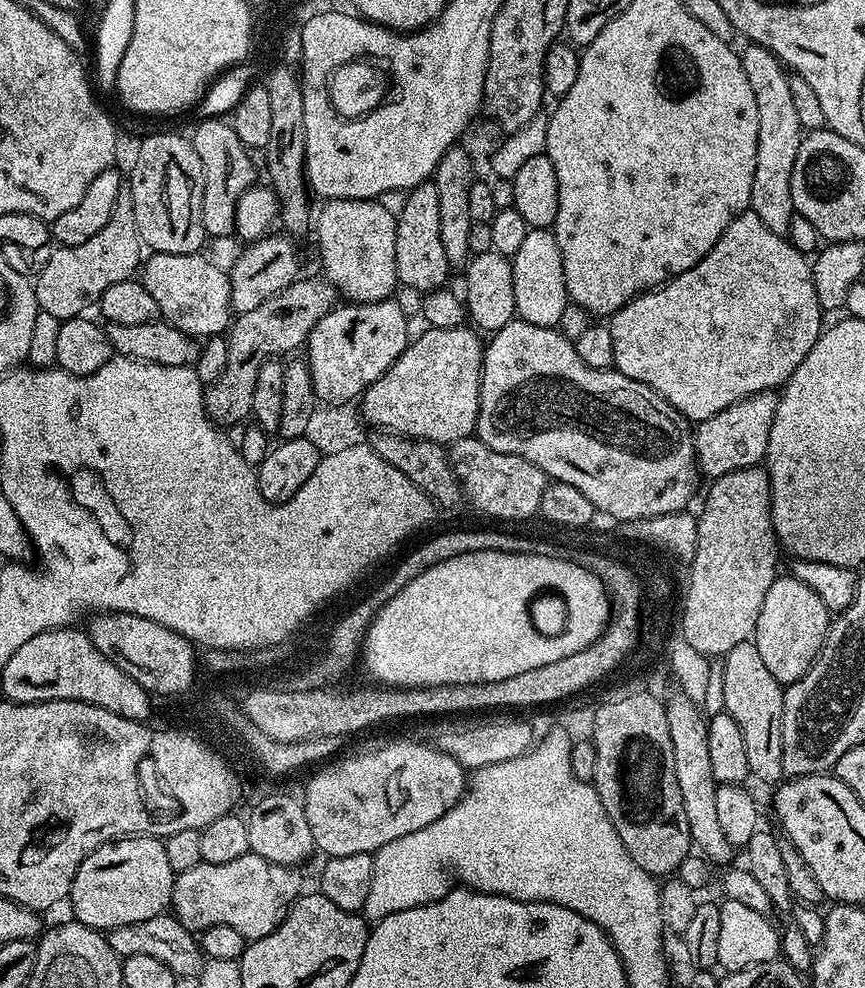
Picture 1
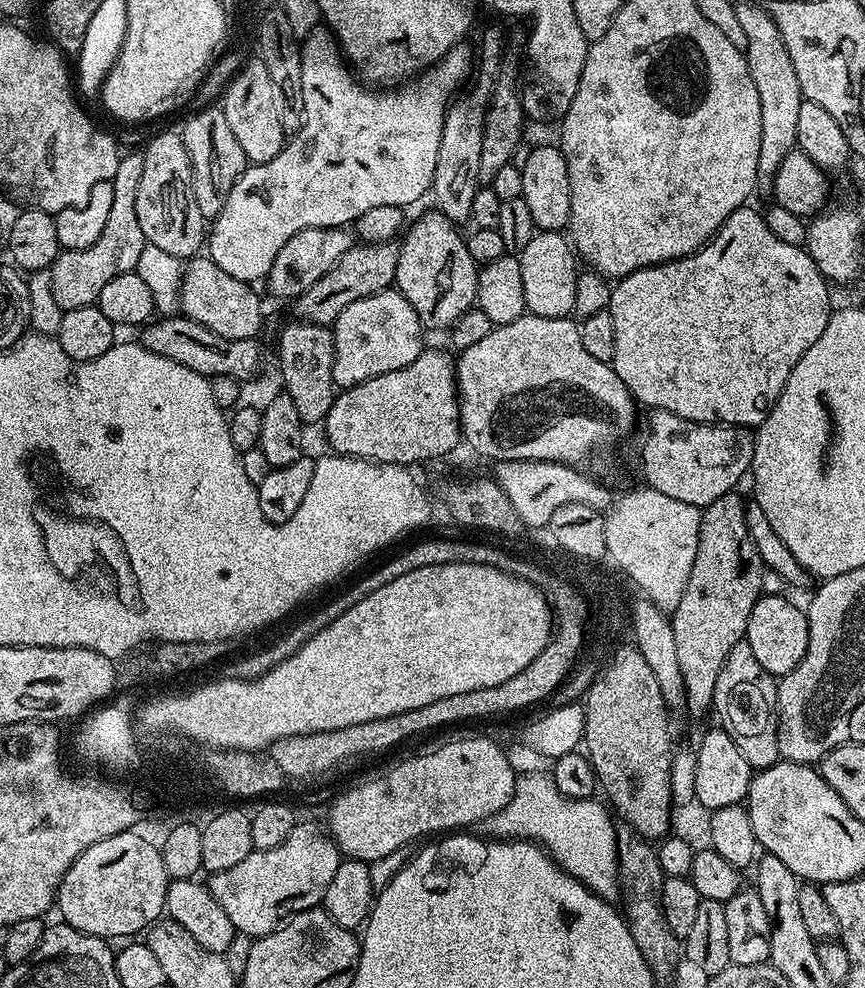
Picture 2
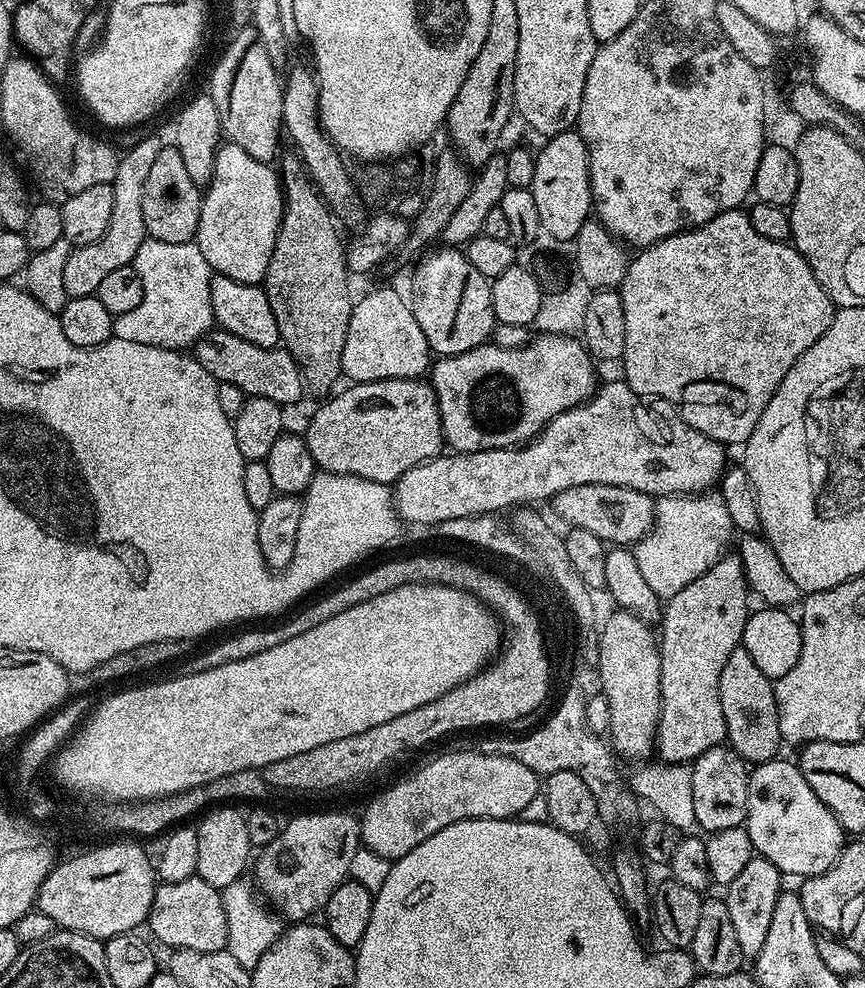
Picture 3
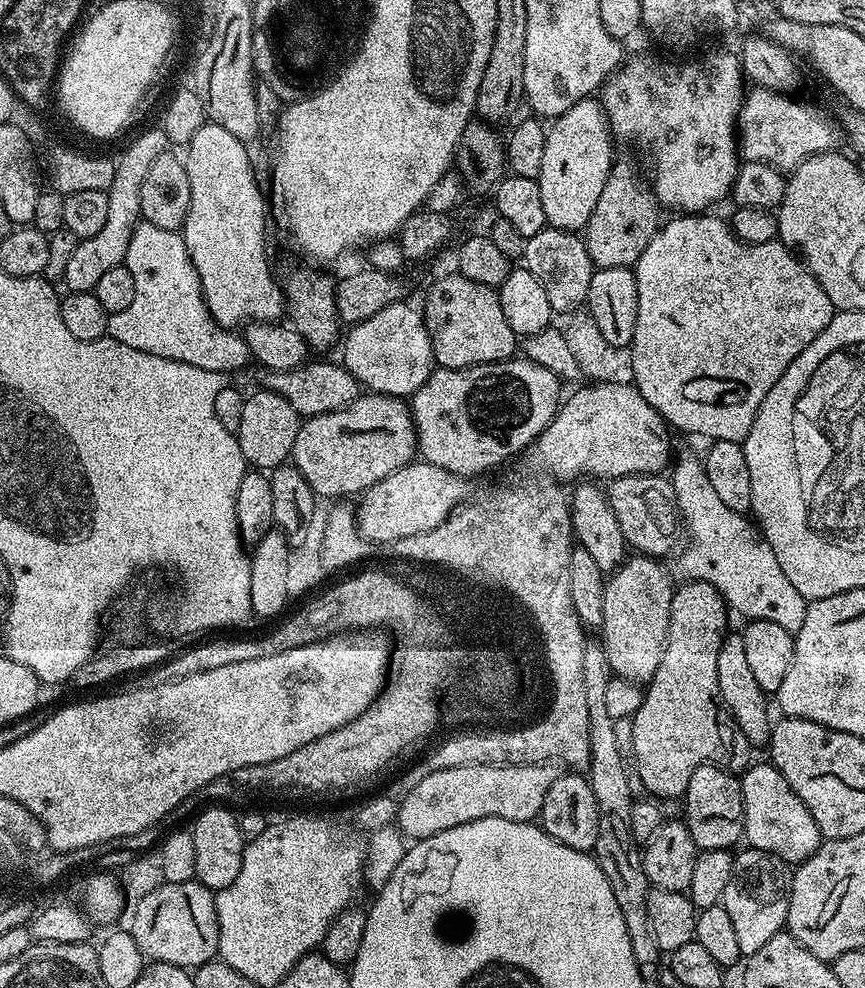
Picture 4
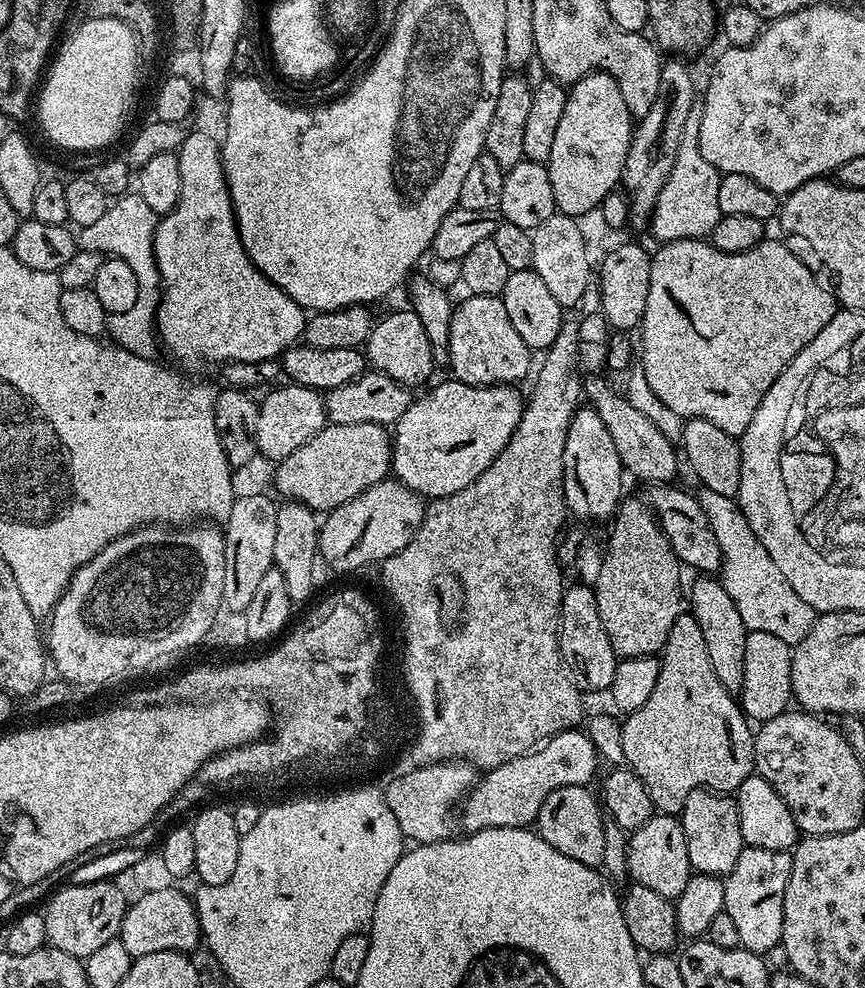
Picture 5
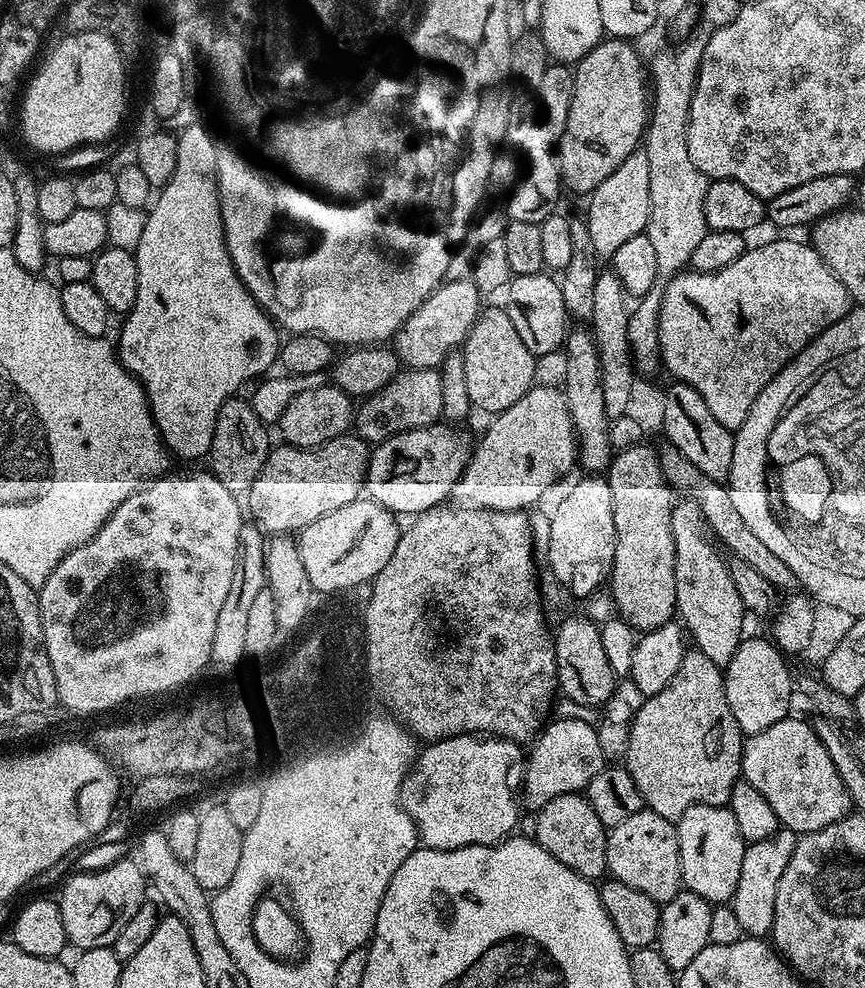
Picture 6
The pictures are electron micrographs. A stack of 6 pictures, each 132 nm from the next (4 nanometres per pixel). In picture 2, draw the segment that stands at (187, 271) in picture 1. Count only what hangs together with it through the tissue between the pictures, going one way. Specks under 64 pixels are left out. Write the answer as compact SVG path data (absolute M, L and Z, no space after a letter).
M200 254L187 261L181 278L179 311L188 319L222 334L222 338L251 340L259 337L264 324L264 308L253 285L246 280L230 278L222 266L218 266L207 255Z

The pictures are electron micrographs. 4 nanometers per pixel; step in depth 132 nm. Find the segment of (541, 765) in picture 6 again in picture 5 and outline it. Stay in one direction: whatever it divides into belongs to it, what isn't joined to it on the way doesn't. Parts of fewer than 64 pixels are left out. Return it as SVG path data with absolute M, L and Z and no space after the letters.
M569 730L566 732L559 732L558 735L550 737L545 740L543 744L539 745L535 750L522 754L518 758L514 758L510 762L506 762L502 766L497 768L487 769L477 779L476 783L472 785L472 788L468 792L467 796L464 797L462 801L462 809L464 808L464 813L461 814L460 820L464 823L465 833L471 834L474 832L481 832L483 828L528 828L529 826L535 825L536 815L538 810L542 810L542 802L546 802L546 798L550 798L550 794L554 794L554 790L558 790L562 786L578 786L579 784L587 785L589 783L588 779L591 778L596 772L596 744L591 740L590 737L584 733L584 730Z

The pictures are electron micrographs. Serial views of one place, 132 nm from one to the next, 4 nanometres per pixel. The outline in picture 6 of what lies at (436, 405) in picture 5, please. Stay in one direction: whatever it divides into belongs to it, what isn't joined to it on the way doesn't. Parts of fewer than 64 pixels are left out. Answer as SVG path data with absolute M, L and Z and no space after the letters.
M437 422L430 428L415 428L403 432L371 449L368 457L368 475L364 478L363 491L367 499L387 508L393 514L429 512L432 508L441 507L451 497L453 486L464 472L464 467L468 465L469 455L470 444L467 444L456 430L443 423Z

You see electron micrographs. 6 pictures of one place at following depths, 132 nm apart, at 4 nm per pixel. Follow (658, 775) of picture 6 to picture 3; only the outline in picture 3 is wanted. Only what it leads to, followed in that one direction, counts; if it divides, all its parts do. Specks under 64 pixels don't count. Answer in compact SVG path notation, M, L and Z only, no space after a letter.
M721 555L706 574L702 574L690 586L674 594L663 605L662 619L658 624L660 645L660 723L656 725L655 755L665 764L685 764L697 760L706 750L721 747L728 731L726 718L722 718L722 702L718 682L722 678L722 666L735 648L741 647L744 627L750 615L748 596L750 589L744 578L744 564L739 555Z

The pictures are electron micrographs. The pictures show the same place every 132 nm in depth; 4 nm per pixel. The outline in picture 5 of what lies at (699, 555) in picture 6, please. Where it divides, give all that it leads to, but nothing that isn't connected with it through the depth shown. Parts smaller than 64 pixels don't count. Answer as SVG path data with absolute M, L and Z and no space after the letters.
M704 574L692 584L692 608L690 614L698 622L702 630L702 638L706 638L706 651L710 654L710 666L714 666L714 674L718 674L718 682L726 686L726 690L736 694L744 681L744 663L746 662L746 638L749 630L742 622L742 614L738 614L738 606L734 606L734 598L726 594L719 579Z

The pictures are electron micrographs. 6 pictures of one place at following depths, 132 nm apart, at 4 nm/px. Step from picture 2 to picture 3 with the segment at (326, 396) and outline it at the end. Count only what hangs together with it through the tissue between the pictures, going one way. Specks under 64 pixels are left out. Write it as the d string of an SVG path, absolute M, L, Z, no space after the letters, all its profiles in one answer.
M291 155L278 164L284 190L284 217L262 287L274 318L278 318L283 347L304 375L307 391L331 393L337 387L336 379L342 376L342 346L346 346L346 330L354 303L354 296L348 293L350 269L346 263L346 244L340 241L341 229L336 217L304 171L303 160L299 155Z

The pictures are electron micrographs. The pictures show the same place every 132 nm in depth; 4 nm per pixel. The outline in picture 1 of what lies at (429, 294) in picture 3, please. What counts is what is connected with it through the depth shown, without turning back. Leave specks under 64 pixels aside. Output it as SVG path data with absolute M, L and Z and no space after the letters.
M425 182L411 189L403 197L404 205L398 208L396 221L396 278L401 285L413 288L419 294L427 294L445 287L450 273L450 265L446 262L446 250L442 250L442 233L438 223L438 190L435 183Z

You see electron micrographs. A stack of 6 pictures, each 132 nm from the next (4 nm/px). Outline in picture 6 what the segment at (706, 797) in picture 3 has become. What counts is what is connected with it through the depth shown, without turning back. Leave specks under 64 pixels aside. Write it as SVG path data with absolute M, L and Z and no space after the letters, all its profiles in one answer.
M695 804L675 821L680 851L680 878L687 891L706 898L713 906L724 906L729 903L738 886L738 874L742 874L742 854L746 842L738 830L732 809L723 804Z

